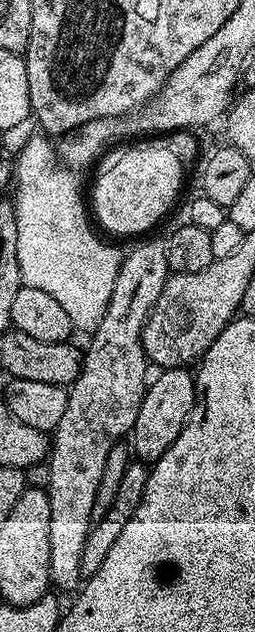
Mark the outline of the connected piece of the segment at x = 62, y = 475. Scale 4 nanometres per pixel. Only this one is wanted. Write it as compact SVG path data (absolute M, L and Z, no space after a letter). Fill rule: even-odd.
M145 242L126 253L121 260L119 276L115 276L115 288L111 288L111 300L107 304L107 312L103 312L103 320L99 320L99 328L92 331L89 347L84 347L81 359L81 371L72 386L68 387L69 399L63 412L63 420L59 420L57 429L51 434L51 449L47 455L49 467L49 484L47 493L51 504L51 568L49 580L54 591L76 591L82 585L79 560L83 558L83 544L89 535L89 527L95 519L95 492L99 490L99 476L103 474L103 464L111 448L122 441L121 438L132 431L135 416L139 416L139 404L145 395L147 377L145 366L147 359L141 343L141 333L145 321L153 306L159 300L159 292L163 292L165 279L171 271L165 255L165 243Z

